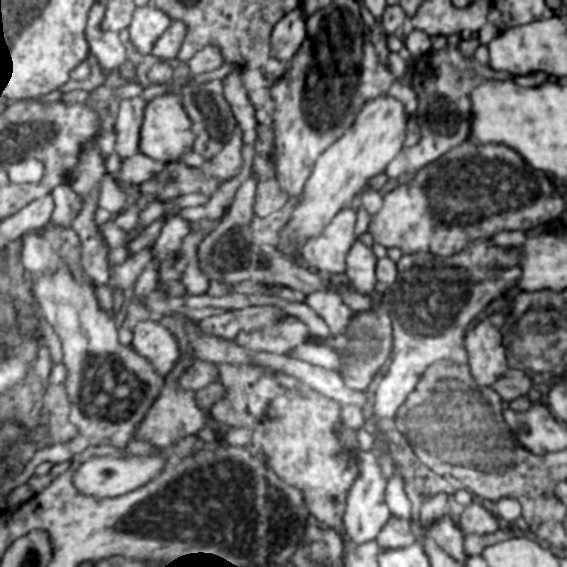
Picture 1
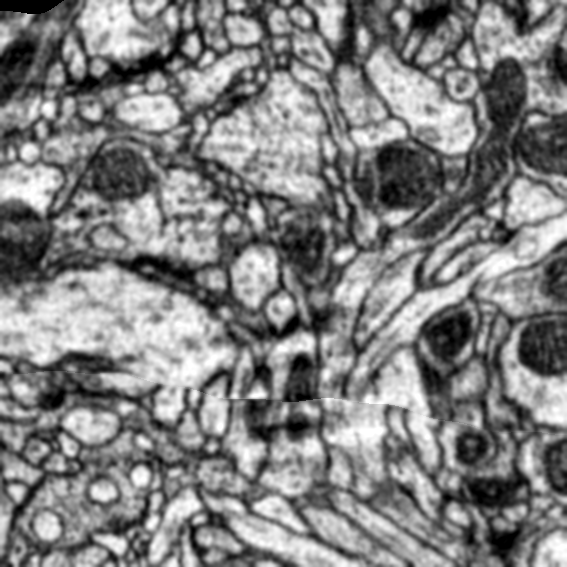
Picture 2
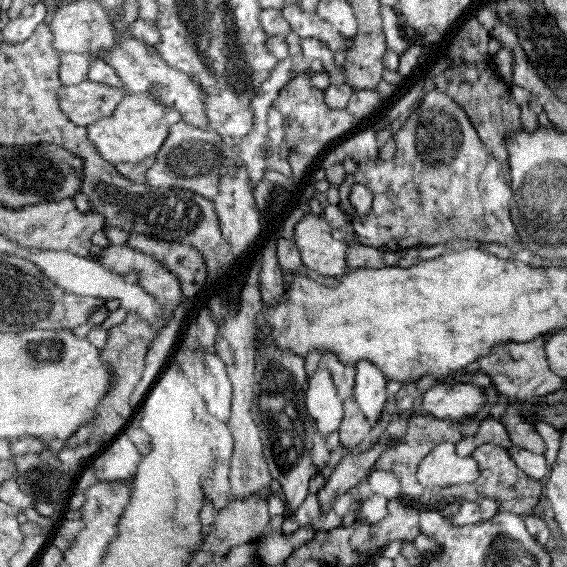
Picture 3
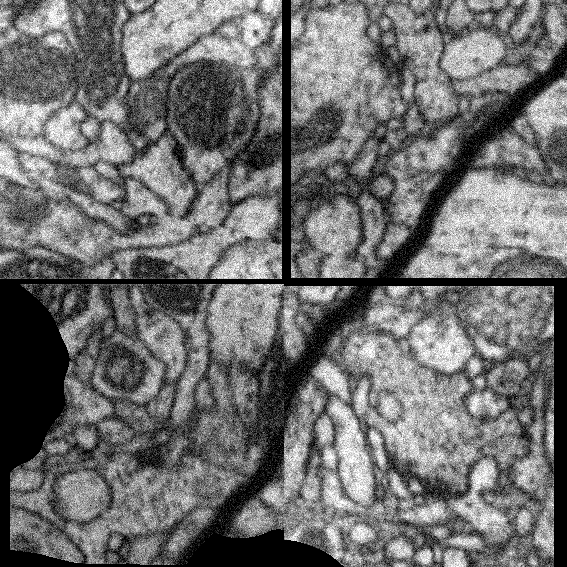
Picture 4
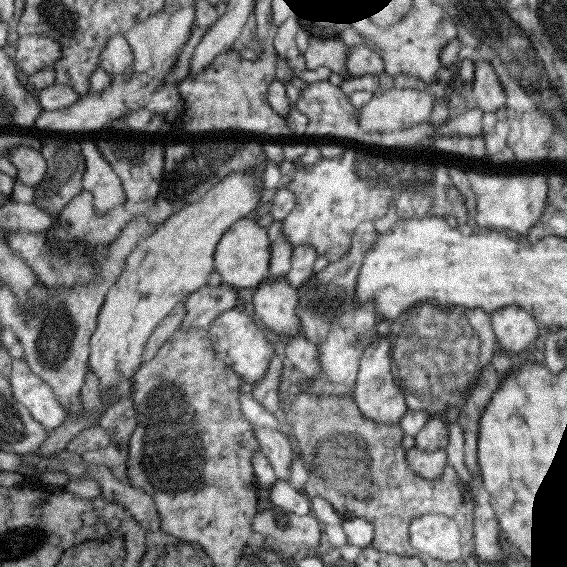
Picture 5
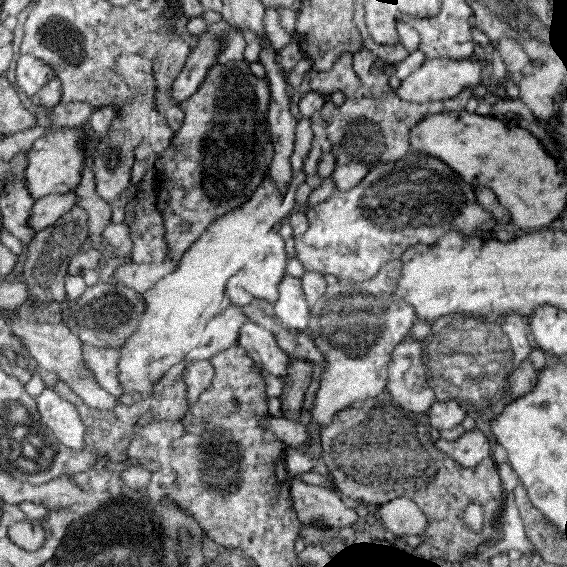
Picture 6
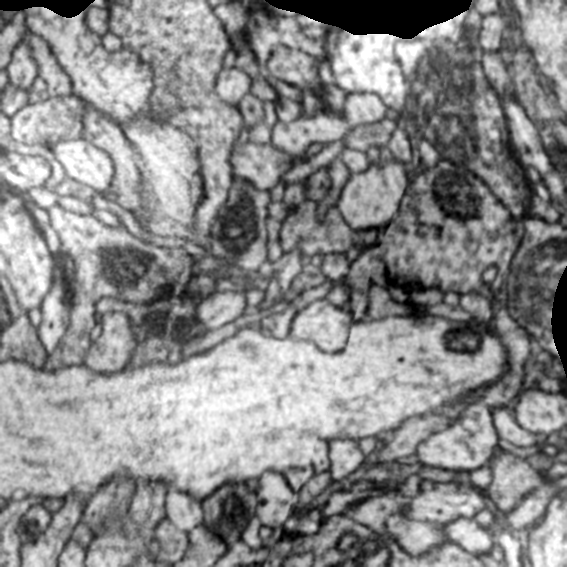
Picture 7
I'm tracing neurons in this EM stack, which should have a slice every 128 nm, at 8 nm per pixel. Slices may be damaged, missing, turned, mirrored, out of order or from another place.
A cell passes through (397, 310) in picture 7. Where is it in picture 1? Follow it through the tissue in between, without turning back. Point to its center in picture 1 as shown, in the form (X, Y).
(386, 270)

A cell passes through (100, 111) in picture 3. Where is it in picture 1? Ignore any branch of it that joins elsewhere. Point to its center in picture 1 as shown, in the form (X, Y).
(209, 58)

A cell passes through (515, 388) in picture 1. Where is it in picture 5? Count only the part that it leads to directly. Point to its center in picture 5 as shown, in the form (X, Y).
(413, 424)

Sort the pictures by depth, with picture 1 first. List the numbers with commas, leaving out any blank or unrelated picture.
1, 6, 5, 4, 2, 3, 7

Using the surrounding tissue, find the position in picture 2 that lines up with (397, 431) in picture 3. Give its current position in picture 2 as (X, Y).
(140, 452)

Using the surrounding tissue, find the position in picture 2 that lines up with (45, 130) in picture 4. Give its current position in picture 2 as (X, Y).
(553, 207)

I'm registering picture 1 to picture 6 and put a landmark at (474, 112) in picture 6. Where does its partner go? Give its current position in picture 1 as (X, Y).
(550, 85)

